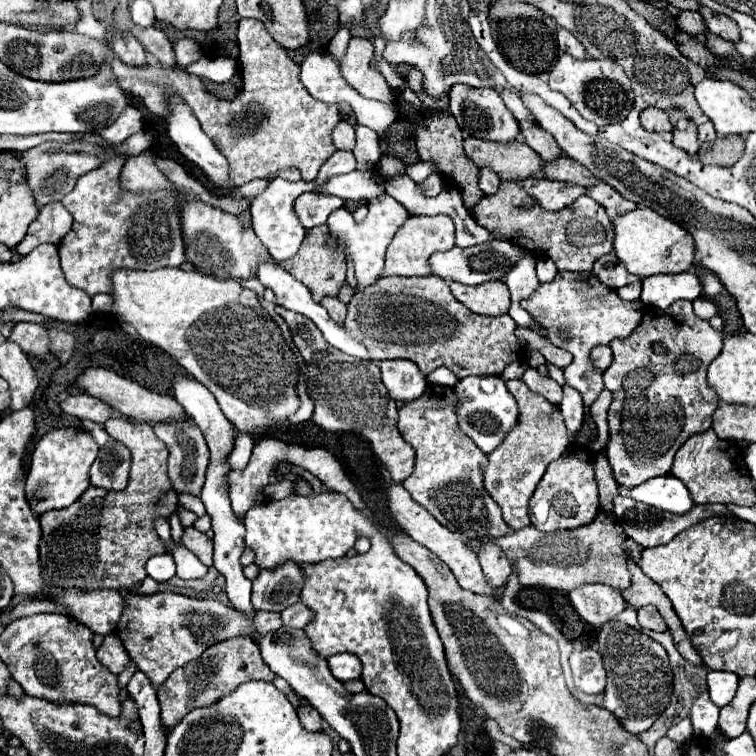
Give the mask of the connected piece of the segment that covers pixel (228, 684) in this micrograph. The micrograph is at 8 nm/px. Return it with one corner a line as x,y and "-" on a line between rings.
238,636
230,638
224,642
218,642
210,646
200,658
188,662
182,668
176,668
168,680
158,686
158,700
160,700
160,710
162,710
162,726
166,732
170,732
192,708
204,708
212,706
230,692
234,692
240,684
252,682
252,680
264,680
272,682
276,674
266,666
262,660
260,648
252,638

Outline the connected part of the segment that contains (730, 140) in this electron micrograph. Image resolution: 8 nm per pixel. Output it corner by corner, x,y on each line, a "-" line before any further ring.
724,136
724,138
716,138
714,142
700,144
698,158
704,164
732,166
734,162
738,162
742,152
744,152
742,136

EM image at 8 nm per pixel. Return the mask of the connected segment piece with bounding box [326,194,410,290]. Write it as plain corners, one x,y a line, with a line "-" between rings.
384,194
368,203
367,220
362,224
356,224
352,220
352,214
346,208
338,208
328,216
328,228
330,234
338,240
340,248
346,250
346,254
352,254
354,266
356,266
356,280
358,280
358,288
364,290
368,286
372,286
378,278
382,278
382,270
384,270
384,254
388,244
392,242
392,238
396,236
396,232
400,230
400,226
408,220
408,212
406,208
396,202
392,196

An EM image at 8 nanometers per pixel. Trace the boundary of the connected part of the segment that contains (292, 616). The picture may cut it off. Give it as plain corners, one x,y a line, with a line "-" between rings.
298,602
282,612
282,622
284,622
284,626
292,626
292,628
306,628
314,620
312,614
314,612
308,610
308,606

